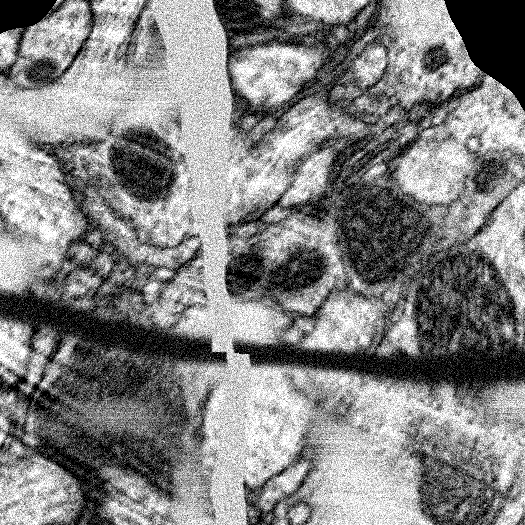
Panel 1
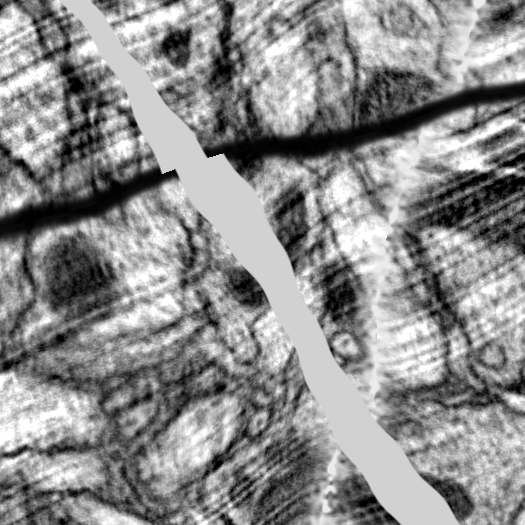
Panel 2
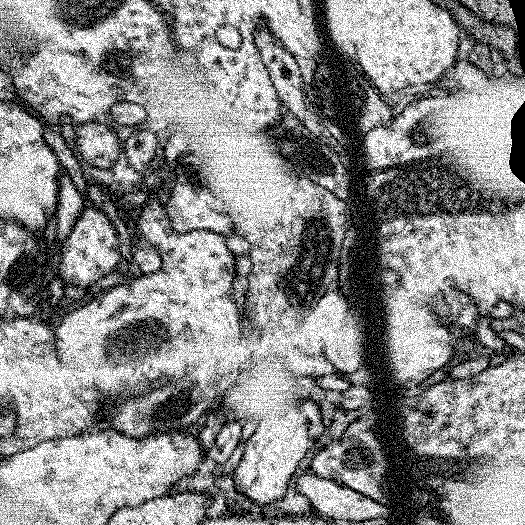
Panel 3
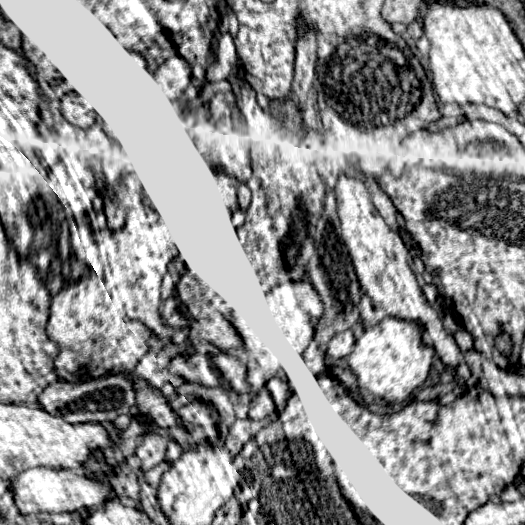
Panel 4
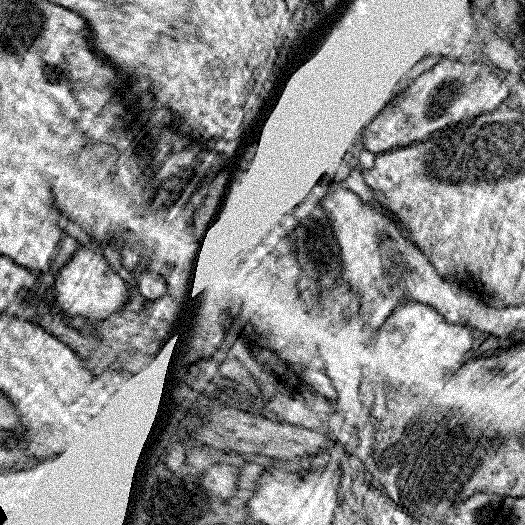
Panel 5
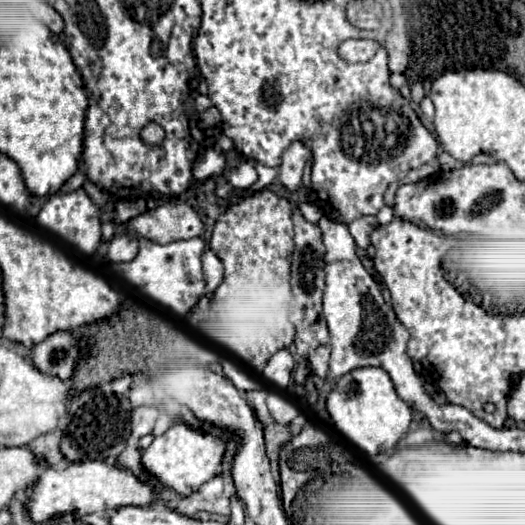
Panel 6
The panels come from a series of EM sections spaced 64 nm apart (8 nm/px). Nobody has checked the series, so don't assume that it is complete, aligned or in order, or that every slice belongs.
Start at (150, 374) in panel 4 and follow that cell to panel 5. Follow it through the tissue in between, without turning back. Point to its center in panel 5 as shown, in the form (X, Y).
(205, 370)

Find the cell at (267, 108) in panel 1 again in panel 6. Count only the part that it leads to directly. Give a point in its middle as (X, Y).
(68, 228)

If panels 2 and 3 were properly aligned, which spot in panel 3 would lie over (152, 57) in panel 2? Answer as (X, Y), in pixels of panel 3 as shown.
(92, 79)

